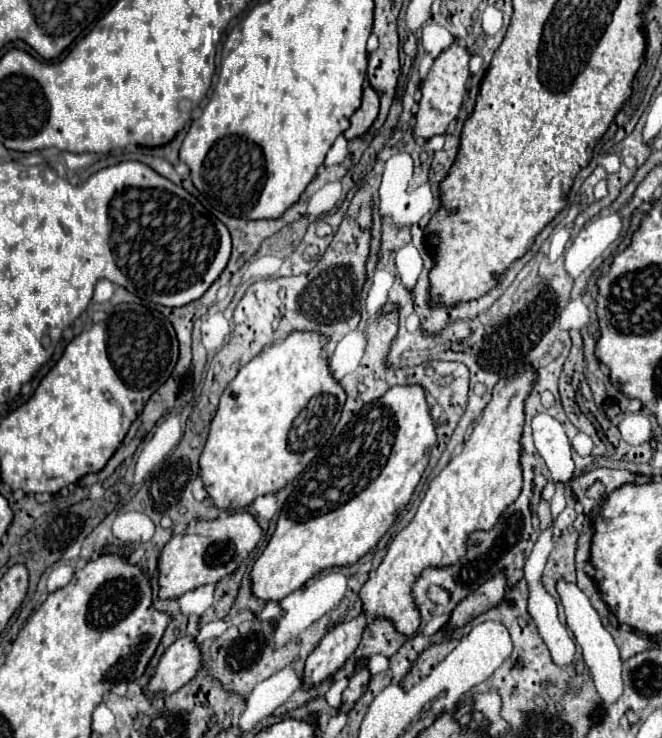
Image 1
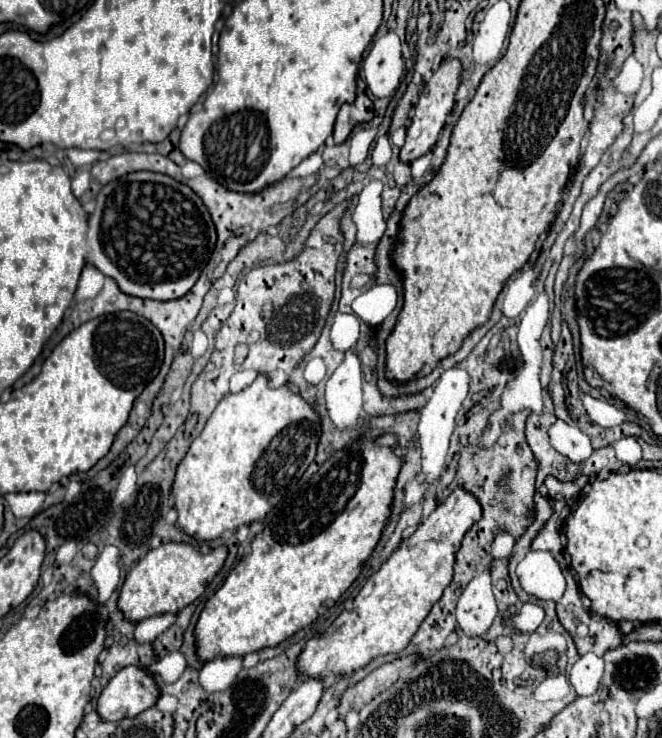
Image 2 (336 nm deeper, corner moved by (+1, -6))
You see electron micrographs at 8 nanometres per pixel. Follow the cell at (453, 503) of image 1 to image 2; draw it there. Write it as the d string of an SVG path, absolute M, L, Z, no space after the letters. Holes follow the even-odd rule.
M460 487L452 491L452 495L440 503L422 525L418 525L414 535L366 581L352 603L354 607L344 609L324 633L312 637L304 645L296 661L298 675L308 675L312 679L324 679L330 671L334 675L350 675L378 655L400 653L406 649L432 605L452 581L454 555L460 549L464 533L480 519L480 515L482 507L476 503L474 495L468 495Z

